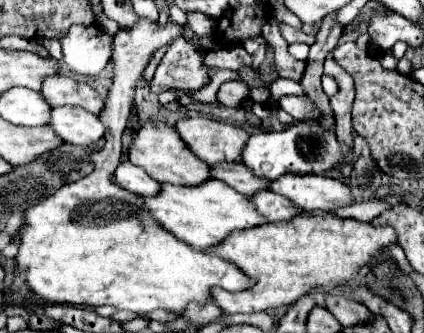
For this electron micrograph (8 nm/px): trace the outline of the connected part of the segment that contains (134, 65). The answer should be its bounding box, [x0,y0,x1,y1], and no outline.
[16,19,256,315]

